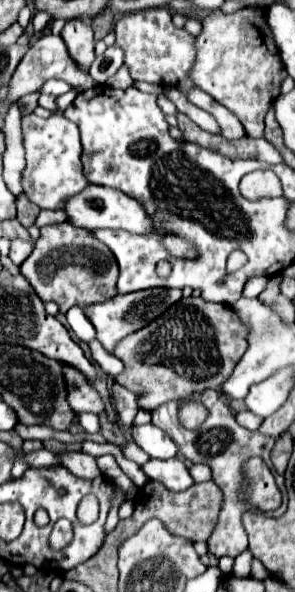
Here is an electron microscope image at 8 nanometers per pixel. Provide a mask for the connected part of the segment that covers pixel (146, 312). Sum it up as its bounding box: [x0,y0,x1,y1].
[83,288,181,352]

